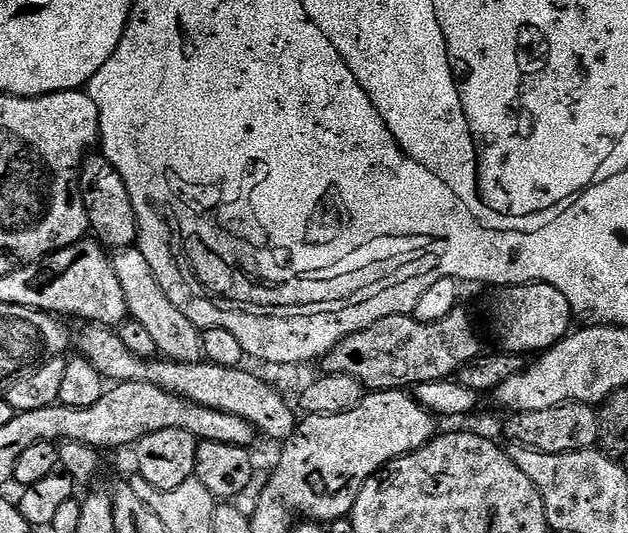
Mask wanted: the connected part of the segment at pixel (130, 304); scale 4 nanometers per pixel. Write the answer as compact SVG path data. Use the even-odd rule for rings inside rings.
M138 248L114 251L111 264L113 272L117 274L117 280L121 280L121 292L125 292L125 304L127 305L128 315L151 333L156 351L169 362L200 361L201 331L199 327L193 324L193 320L189 320L189 316L185 316L181 312L181 308L177 308L177 304L173 304L169 300L169 296L165 296L161 284L157 284L157 276L153 276L153 268L149 268L149 260L145 260L143 253Z

